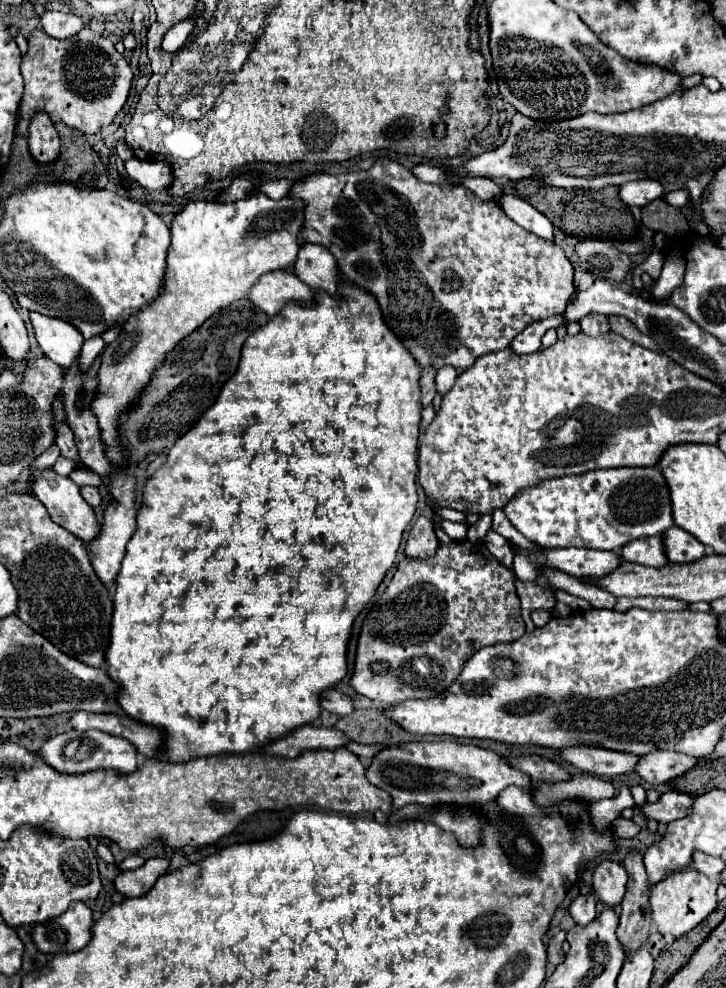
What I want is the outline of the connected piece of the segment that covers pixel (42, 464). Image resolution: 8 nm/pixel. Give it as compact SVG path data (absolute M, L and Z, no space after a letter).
M53 445L53 447L51 447L47 453L43 453L35 459L31 466L31 470L35 471L51 468L57 461L57 457L59 457L59 449Z

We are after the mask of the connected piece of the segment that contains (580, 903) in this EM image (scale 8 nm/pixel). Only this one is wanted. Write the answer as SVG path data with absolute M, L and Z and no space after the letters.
M579 895L579 897L571 903L569 913L571 913L571 917L575 919L577 925L589 925L589 923L595 919L595 915L597 915L597 913L595 913L595 905L597 905L595 895L589 895L589 897Z

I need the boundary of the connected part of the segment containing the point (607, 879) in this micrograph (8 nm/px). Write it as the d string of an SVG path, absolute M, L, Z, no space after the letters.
M603 861L593 871L593 889L597 899L605 907L619 907L625 897L627 887L627 873L625 869L615 861Z

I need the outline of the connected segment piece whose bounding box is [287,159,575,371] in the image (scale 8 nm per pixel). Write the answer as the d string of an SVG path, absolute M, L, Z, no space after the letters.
M379 159L369 171L351 171L351 173L337 175L337 177L327 175L327 173L307 175L301 181L297 181L289 189L287 195L295 197L295 201L301 201L303 209L305 209L301 241L317 243L317 245L327 247L331 251L331 255L337 259L337 267L339 267L341 275L345 279L357 283L359 287L369 289L377 297L387 325L399 335L403 345L411 351L411 355L417 359L417 363L421 367L437 365L437 369L441 369L445 365L453 365L457 371L465 371L469 365L473 365L473 361L477 357L481 357L485 353L491 353L491 351L497 351L497 349L503 349L503 347L509 347L511 341L529 323L563 313L563 309L567 307L571 295L575 293L573 267L571 267L567 255L563 253L563 249L559 245L547 243L545 239L525 231L521 225L517 225L513 219L509 219L505 215L505 211L501 209L501 205L497 201L483 201L475 193L467 191L465 187L443 187L443 185L423 183L411 173L411 169L403 167L401 163L397 163L393 159Z

